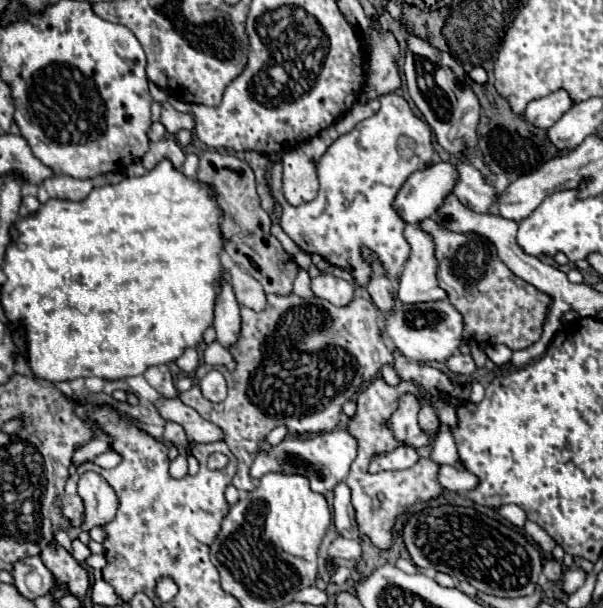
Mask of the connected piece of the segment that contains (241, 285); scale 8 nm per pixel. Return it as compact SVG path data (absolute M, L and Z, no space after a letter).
M233 266L229 270L229 276L231 276L231 286L237 296L237 302L255 312L261 312L267 304L261 284L253 276L249 276L245 270L241 270L239 266Z

